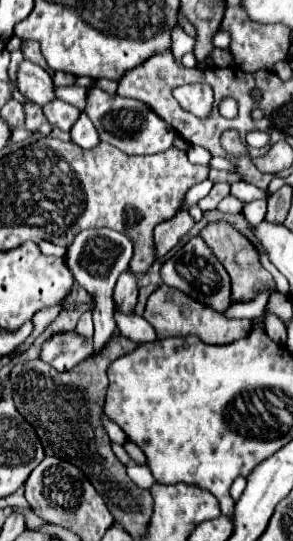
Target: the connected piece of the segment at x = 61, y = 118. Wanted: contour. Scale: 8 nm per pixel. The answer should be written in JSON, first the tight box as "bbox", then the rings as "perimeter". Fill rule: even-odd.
{"bbox":[42,100,80,132],"perimeter":[[[54,100],[54,102],[50,102],[50,106],[44,106],[42,110],[44,110],[44,116],[48,118],[48,122],[52,126],[58,126],[64,132],[70,132],[70,128],[74,126],[74,122],[80,116],[80,110],[76,106],[66,104],[62,100]]]}

